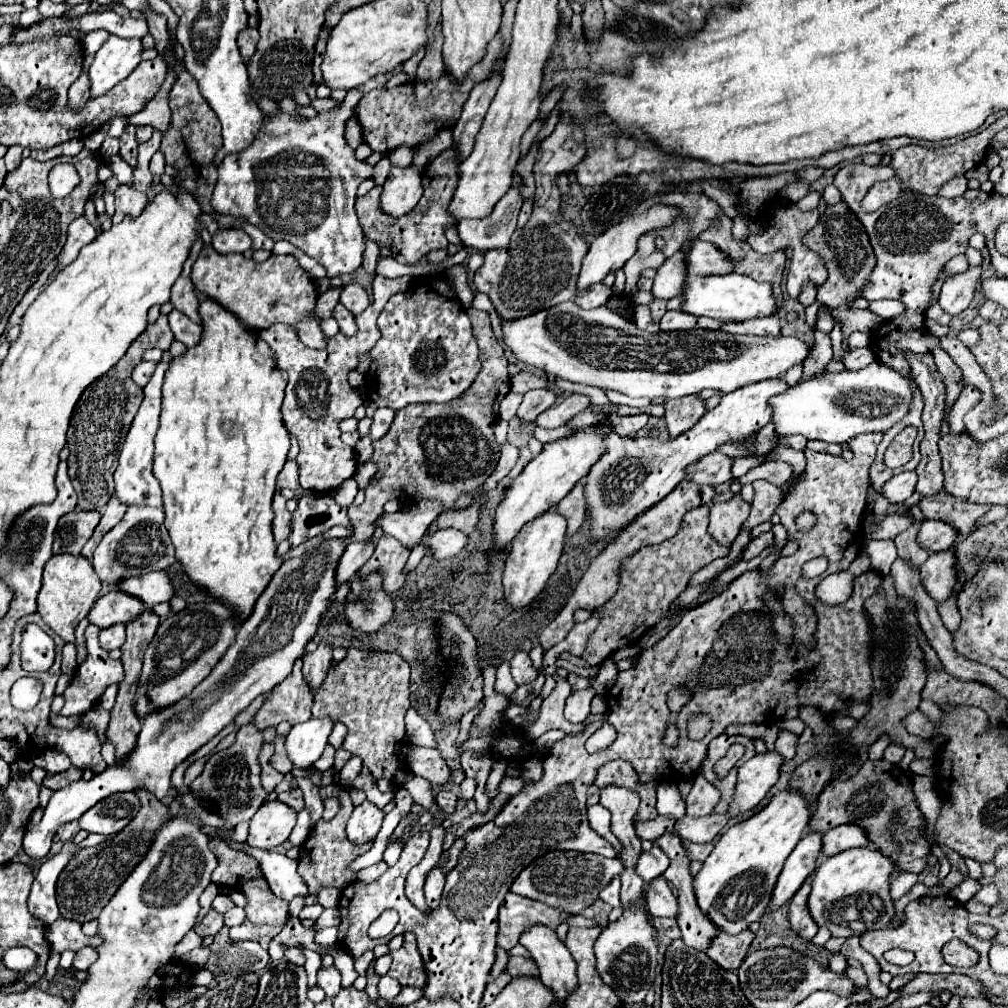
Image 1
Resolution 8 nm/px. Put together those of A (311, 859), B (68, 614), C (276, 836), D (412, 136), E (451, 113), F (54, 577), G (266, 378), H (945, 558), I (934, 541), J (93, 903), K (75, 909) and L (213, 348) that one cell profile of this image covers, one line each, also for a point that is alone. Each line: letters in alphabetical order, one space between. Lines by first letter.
A
B F
C
D E
G L
H
I
J K

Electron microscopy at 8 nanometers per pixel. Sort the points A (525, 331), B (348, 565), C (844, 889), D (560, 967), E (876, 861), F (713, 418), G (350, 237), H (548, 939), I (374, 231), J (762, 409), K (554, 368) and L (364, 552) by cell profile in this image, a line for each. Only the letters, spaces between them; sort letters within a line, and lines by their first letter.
A K
B L
C E
D H
F J
G
I

